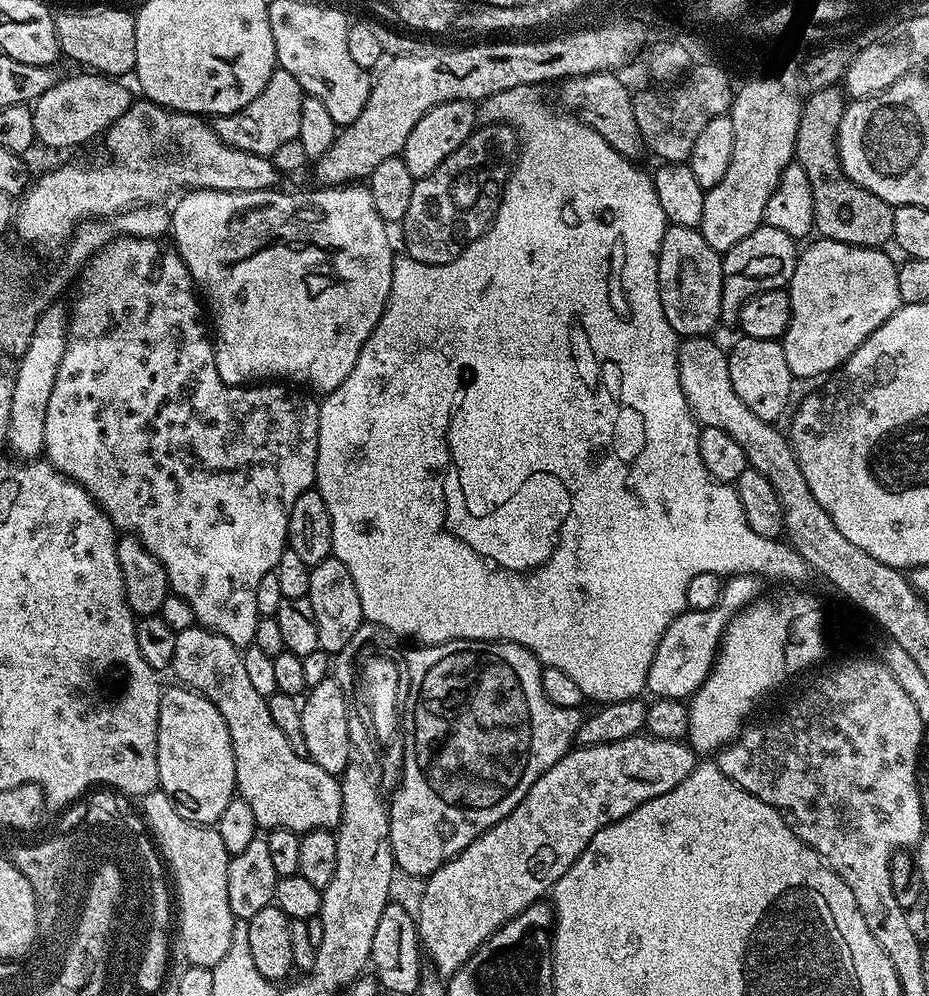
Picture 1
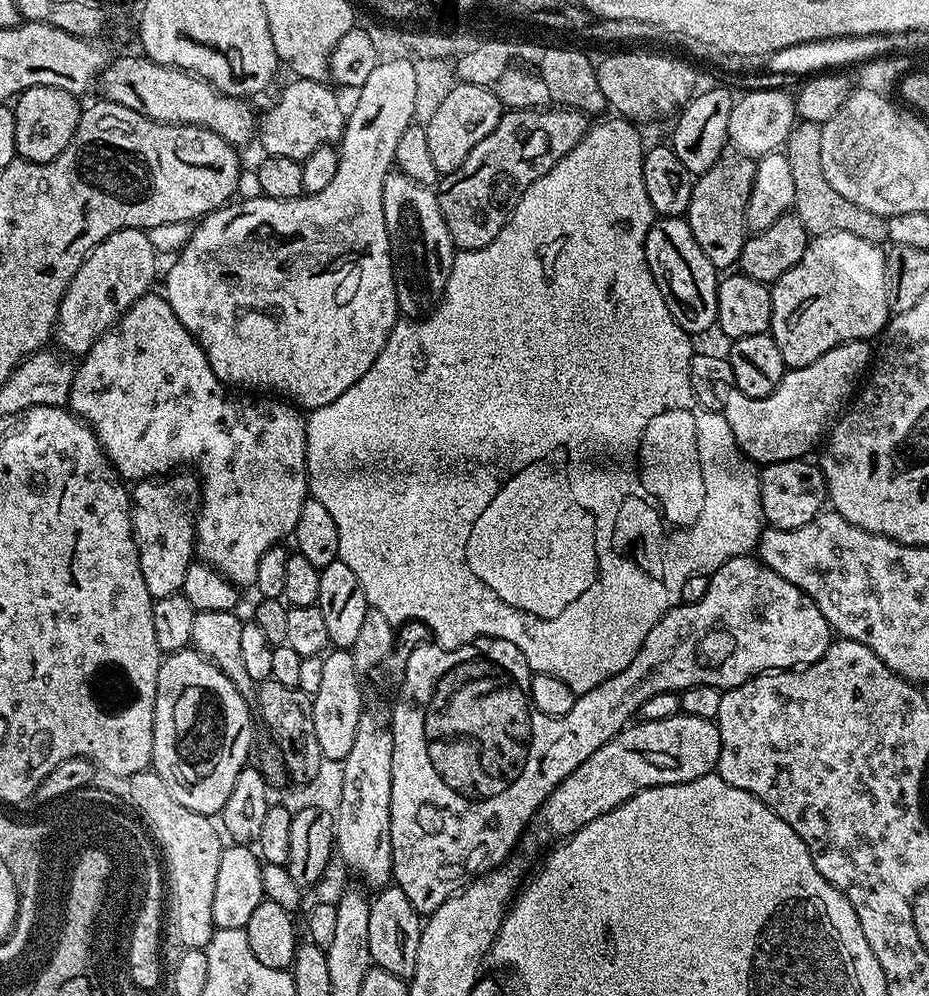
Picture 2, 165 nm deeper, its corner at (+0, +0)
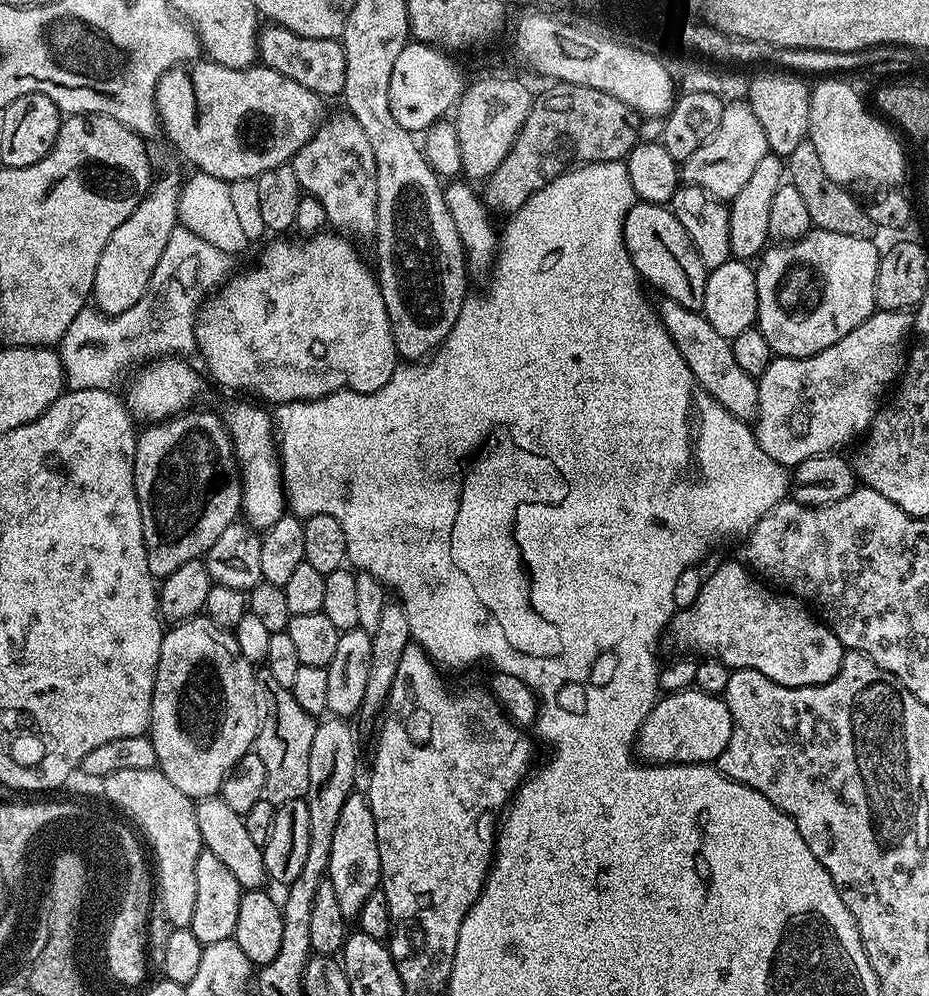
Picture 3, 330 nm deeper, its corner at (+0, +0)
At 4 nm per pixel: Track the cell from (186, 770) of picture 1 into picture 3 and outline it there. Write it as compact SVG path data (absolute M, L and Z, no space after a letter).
M199 615L190 618L181 624L173 624L167 629L162 638L162 650L158 658L158 670L154 678L154 690L152 691L152 719L150 721L150 735L154 742L154 754L156 755L156 767L182 794L186 794L193 800L199 802L215 797L219 793L220 787L224 784L224 779L234 770L234 766L243 758L247 752L253 751L256 743L256 731L258 730L258 710L254 710L254 678L256 672L254 665L246 658L242 658L242 650L238 650L238 642L235 635L229 629L218 626L209 616Z

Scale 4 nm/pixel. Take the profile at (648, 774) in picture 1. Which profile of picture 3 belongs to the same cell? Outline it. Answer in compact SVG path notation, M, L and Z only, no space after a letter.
M694 686L661 695L644 719L634 752L650 764L712 764L730 742L732 719L723 698L700 692Z

